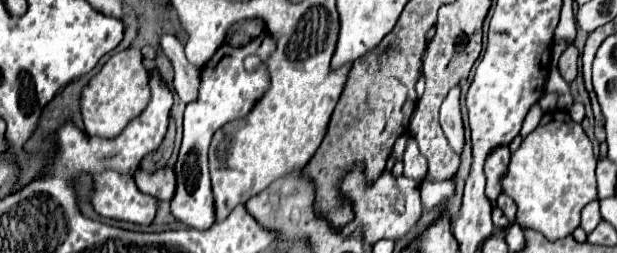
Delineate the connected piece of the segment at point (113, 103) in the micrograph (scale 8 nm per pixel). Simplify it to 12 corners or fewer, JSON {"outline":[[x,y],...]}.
{"outline":[[141,50],[117,52],[82,92],[84,128],[114,138],[150,100]]}

